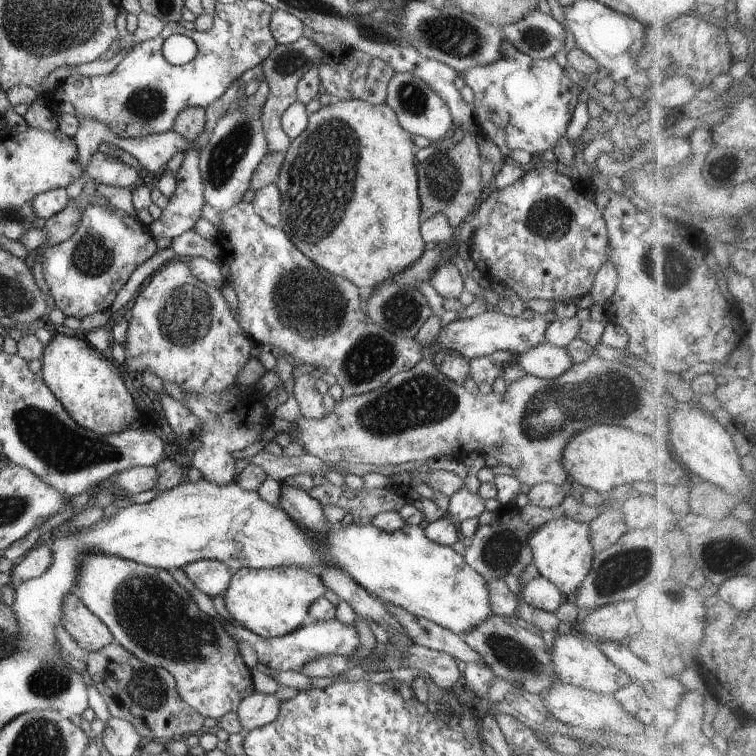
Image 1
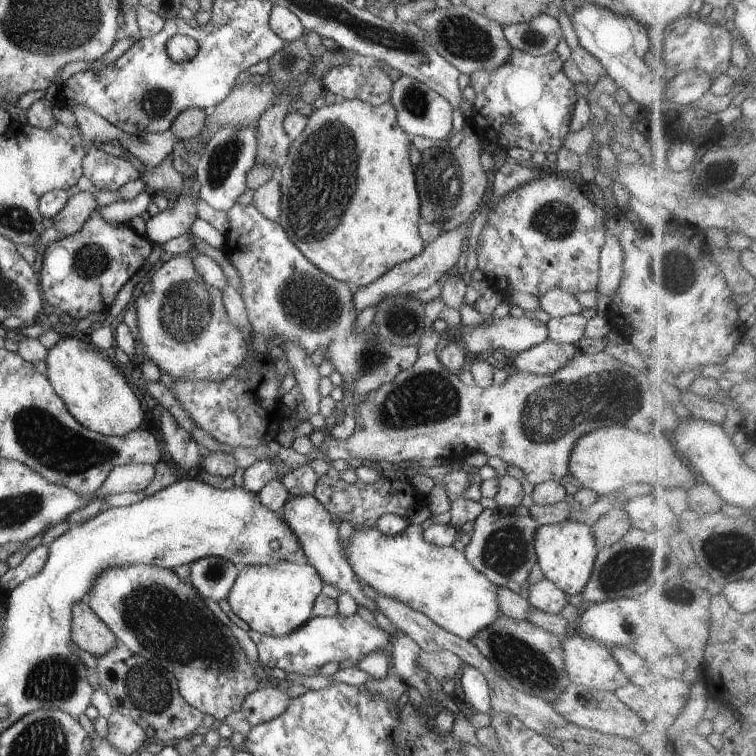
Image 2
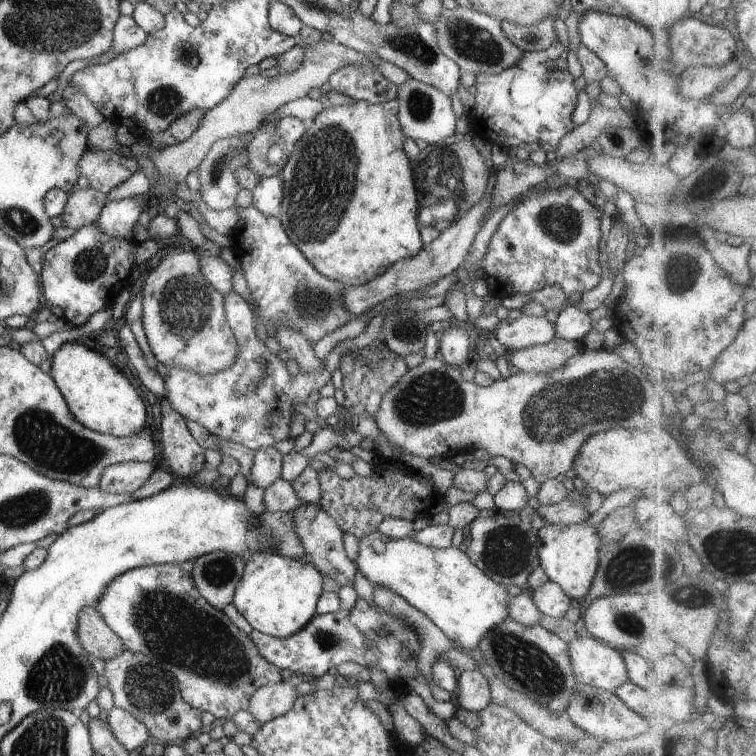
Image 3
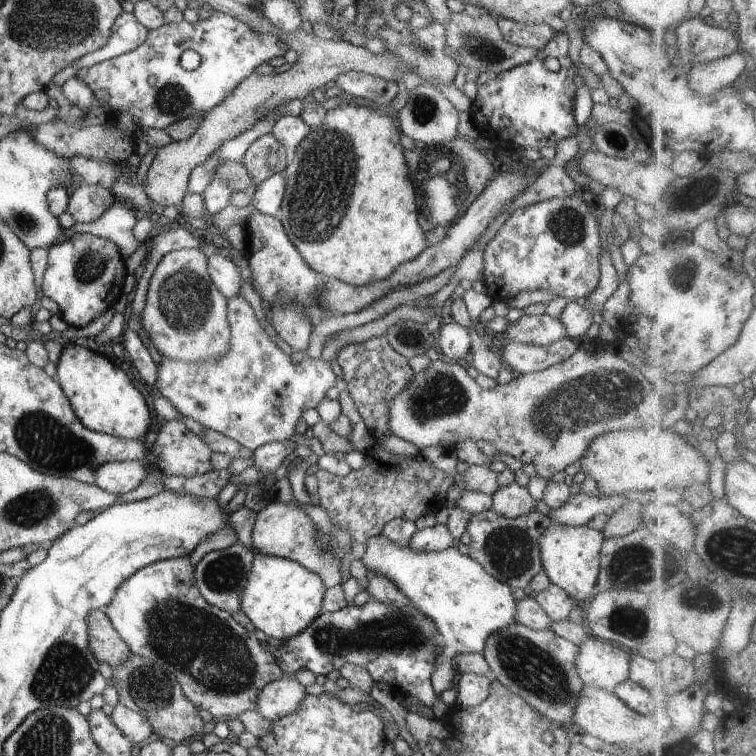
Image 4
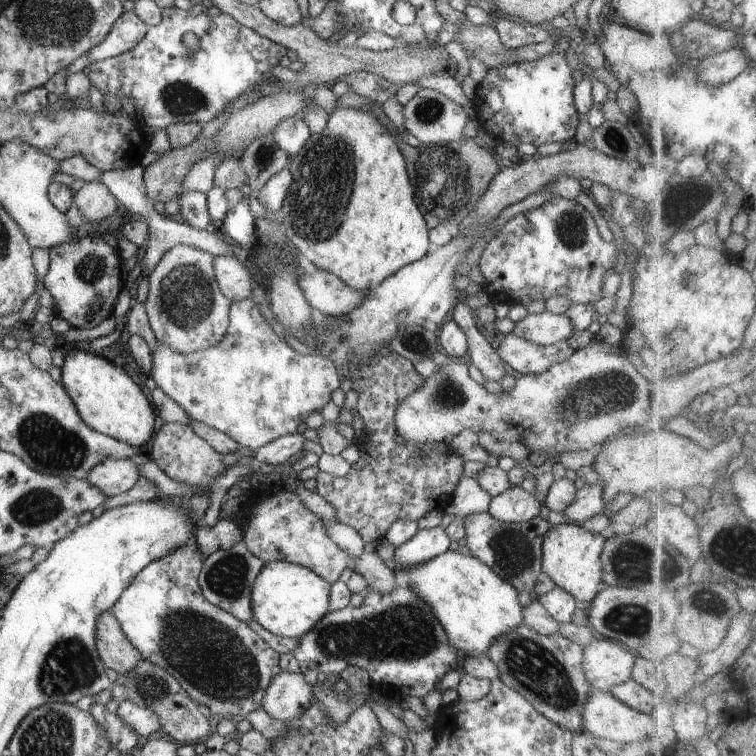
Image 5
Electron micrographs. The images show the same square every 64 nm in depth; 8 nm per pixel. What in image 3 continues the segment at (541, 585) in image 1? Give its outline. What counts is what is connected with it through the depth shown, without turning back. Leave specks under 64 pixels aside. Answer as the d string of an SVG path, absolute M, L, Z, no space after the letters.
M550 581L536 588L532 597L541 614L552 618L564 618L568 609L577 604L558 584Z

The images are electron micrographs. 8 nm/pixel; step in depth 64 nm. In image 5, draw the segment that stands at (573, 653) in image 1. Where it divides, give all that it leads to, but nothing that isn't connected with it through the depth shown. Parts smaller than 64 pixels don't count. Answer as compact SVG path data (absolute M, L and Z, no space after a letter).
M596 638L590 645L584 647L583 652L582 669L592 689L610 691L612 686L622 685L631 679L637 657L621 643L616 643L609 639Z

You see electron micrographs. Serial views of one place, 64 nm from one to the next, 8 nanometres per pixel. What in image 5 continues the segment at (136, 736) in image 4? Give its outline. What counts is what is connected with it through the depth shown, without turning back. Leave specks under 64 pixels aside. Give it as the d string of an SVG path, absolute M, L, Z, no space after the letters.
M127 699L120 703L116 714L139 736L150 738L160 735L161 724L158 714L151 712L150 708L133 704Z

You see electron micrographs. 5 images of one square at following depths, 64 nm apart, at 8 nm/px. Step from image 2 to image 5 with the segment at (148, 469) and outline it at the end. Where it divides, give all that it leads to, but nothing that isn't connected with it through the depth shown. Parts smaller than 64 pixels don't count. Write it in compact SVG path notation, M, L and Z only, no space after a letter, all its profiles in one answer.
M107 459L94 466L85 479L98 488L104 497L114 497L132 489L140 480L139 460Z

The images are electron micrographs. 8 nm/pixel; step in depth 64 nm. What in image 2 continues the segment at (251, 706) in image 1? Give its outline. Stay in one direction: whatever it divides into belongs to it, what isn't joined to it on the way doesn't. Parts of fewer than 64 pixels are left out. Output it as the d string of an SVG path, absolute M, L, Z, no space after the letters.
M268 686L255 690L244 698L241 706L242 716L248 720L250 726L258 726L280 716L290 704L290 700L284 689Z

